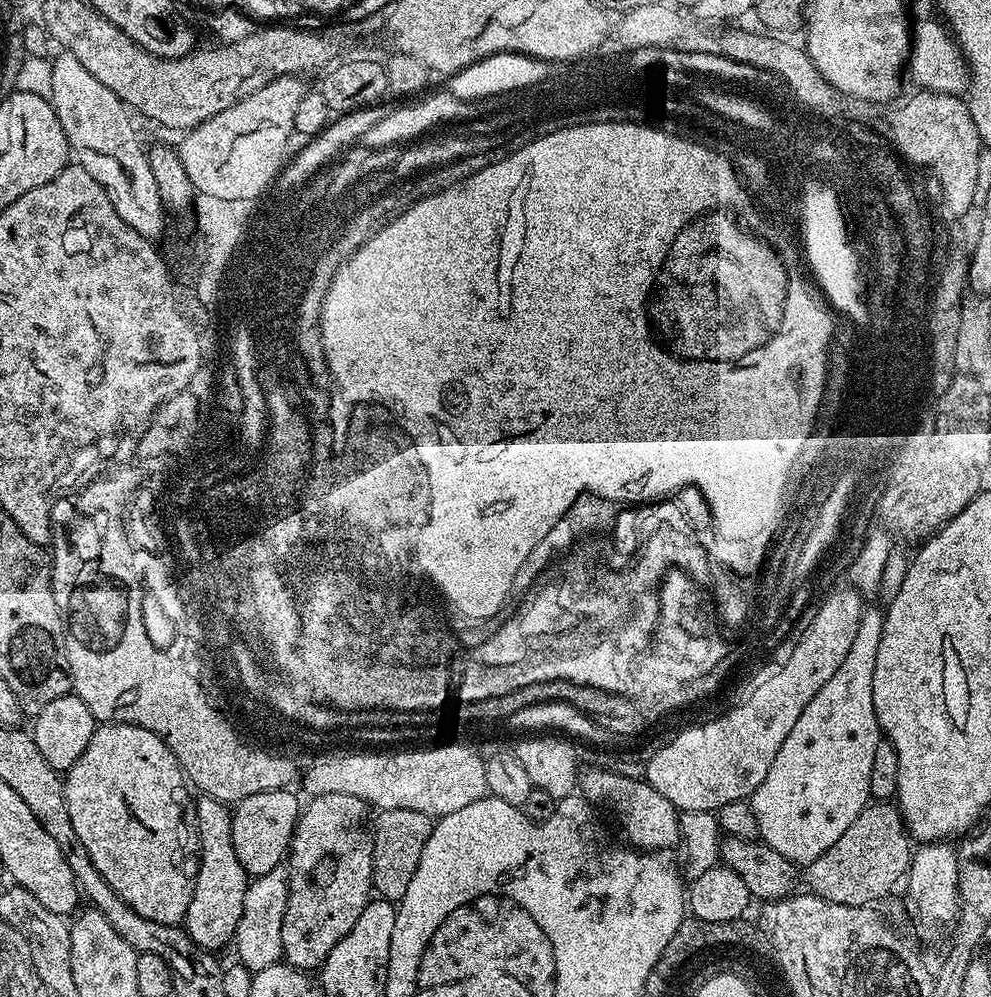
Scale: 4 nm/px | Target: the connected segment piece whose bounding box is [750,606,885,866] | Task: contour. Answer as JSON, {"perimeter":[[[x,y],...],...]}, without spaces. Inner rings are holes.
{"perimeter":[[[865,607],[864,613],[860,615],[858,631],[854,634],[854,643],[842,661],[842,666],[838,666],[838,670],[831,676],[830,682],[826,682],[826,686],[822,686],[822,690],[818,690],[818,694],[814,694],[814,698],[810,698],[810,706],[806,706],[806,710],[802,710],[798,722],[794,722],[794,727],[790,729],[790,734],[786,734],[786,742],[782,742],[782,747],[779,748],[774,762],[770,762],[770,771],[766,773],[766,778],[762,778],[762,786],[758,786],[758,790],[750,797],[752,812],[754,818],[757,819],[759,839],[774,850],[778,850],[778,854],[782,854],[782,858],[786,858],[791,864],[797,866],[812,864],[819,855],[824,854],[830,846],[833,846],[834,842],[838,841],[842,833],[849,828],[850,822],[854,822],[854,818],[858,818],[858,814],[862,814],[862,810],[867,808],[870,803],[870,769],[874,766],[874,750],[878,750],[882,739],[878,718],[874,714],[874,661],[878,659],[878,642],[882,642],[884,614],[883,607]]]}

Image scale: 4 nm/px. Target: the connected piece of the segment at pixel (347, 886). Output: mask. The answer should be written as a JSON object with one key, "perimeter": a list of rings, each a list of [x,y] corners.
{"perimeter":[[[326,794],[315,797],[311,803],[309,808],[307,805],[301,811],[300,821],[292,835],[290,855],[286,860],[288,901],[282,920],[283,959],[301,970],[316,970],[326,962],[330,950],[350,934],[354,922],[358,922],[358,914],[362,914],[374,892],[369,805],[350,794]]]}

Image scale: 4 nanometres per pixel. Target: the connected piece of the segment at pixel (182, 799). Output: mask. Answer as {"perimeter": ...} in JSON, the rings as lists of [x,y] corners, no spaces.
{"perimeter":[[[104,722],[97,727],[85,752],[66,772],[63,781],[70,822],[74,822],[82,846],[86,846],[94,866],[98,866],[98,874],[110,882],[112,892],[120,895],[121,902],[133,908],[137,916],[179,925],[194,894],[198,860],[195,855],[188,856],[190,824],[184,821],[184,815],[190,812],[190,788],[170,746],[142,726]]]}

